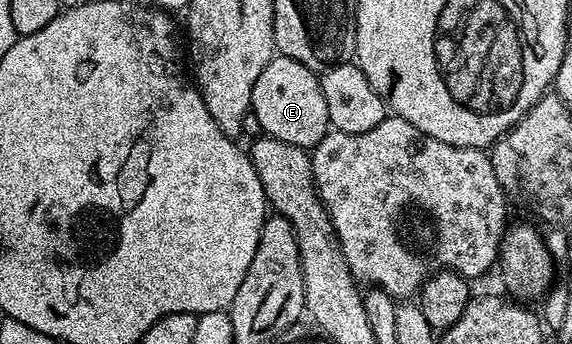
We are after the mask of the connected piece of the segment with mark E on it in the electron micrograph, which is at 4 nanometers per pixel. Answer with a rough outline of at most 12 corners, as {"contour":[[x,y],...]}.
{"contour":[[273,56],[250,111],[267,136],[309,151],[330,132],[320,77]]}

